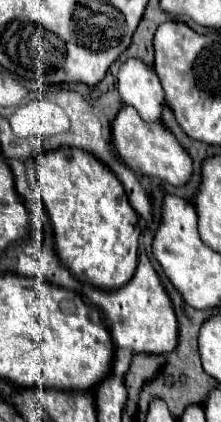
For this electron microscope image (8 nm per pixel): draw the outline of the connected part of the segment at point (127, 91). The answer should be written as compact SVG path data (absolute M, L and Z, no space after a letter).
M127 59L119 69L117 89L123 103L135 107L145 121L159 121L165 97L153 67L139 59Z

